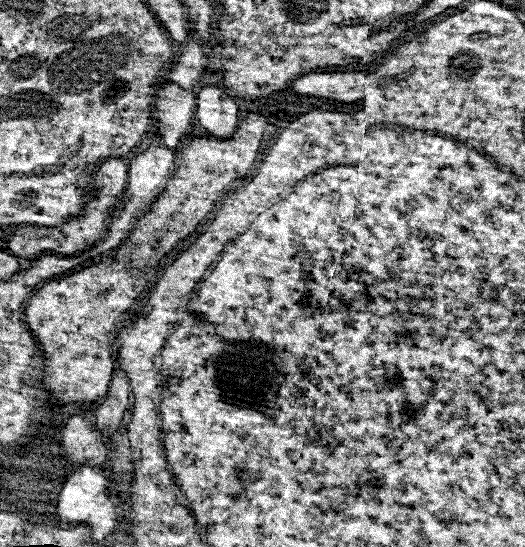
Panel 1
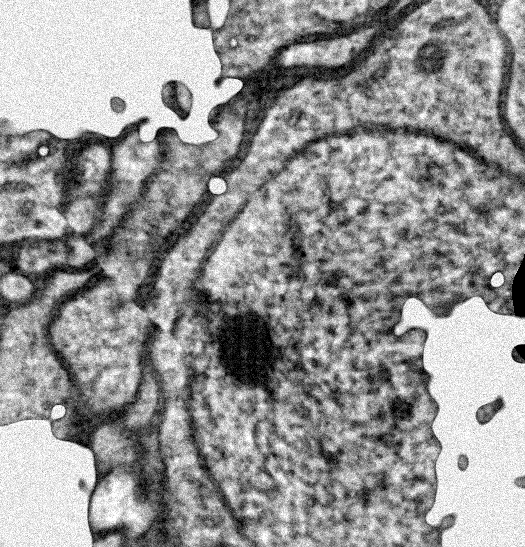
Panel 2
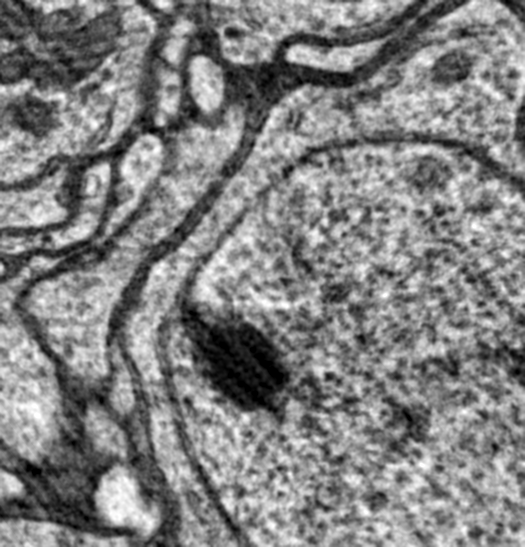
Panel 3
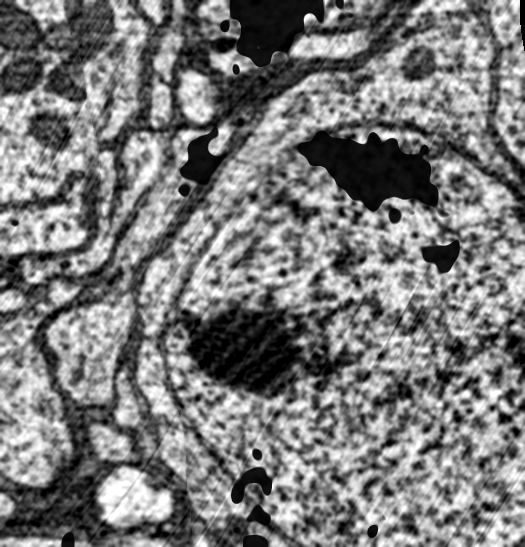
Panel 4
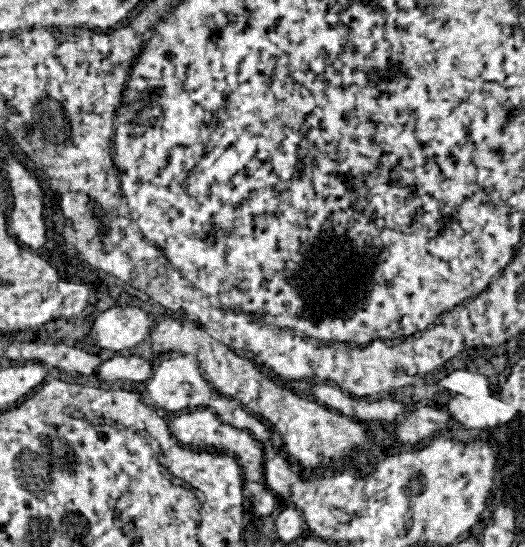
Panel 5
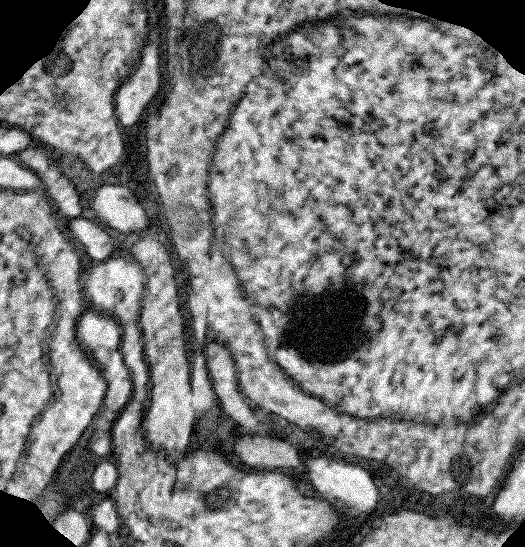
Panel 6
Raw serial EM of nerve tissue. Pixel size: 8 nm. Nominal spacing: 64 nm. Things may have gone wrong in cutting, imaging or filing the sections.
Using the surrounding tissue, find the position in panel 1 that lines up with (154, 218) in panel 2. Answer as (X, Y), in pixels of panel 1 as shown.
(159, 235)

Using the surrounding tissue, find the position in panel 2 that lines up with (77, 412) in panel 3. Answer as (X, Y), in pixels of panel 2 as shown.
(90, 430)

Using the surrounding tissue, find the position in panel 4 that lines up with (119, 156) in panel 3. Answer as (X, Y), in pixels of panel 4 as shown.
(119, 145)

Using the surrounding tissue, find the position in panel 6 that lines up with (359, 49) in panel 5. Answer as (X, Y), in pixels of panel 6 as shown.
(496, 175)

